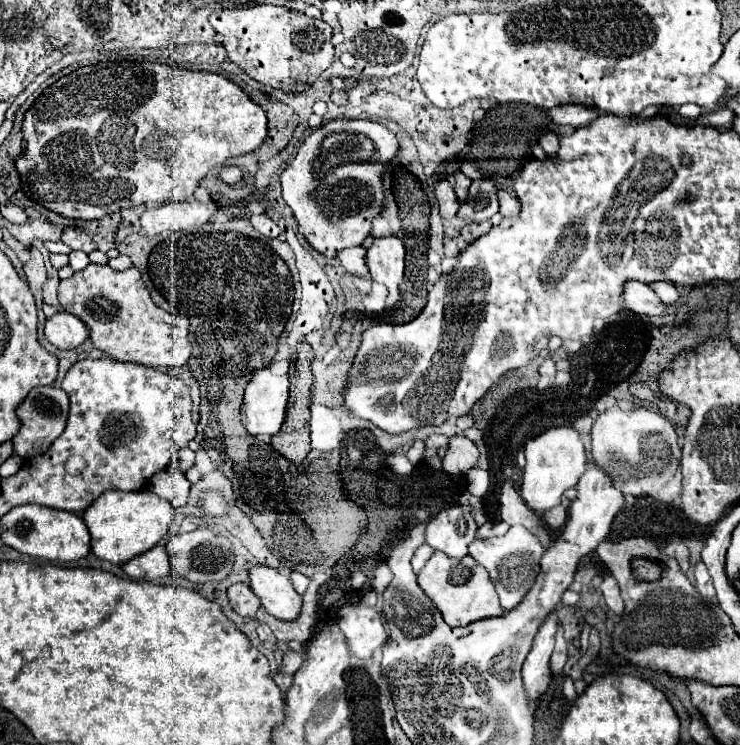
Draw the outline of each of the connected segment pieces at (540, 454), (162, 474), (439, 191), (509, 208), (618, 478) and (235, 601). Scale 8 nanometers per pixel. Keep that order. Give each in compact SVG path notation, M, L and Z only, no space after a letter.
M552 427L542 435L526 443L526 467L522 477L520 495L526 505L538 515L560 505L560 497L566 489L576 487L580 475L586 471L586 449L574 427Z
M170 465L164 471L158 471L156 475L152 475L148 489L154 491L156 495L160 495L162 499L170 501L172 507L178 509L178 507L186 505L190 481L184 477L184 473L176 465Z
M442 179L442 181L436 185L434 193L436 193L438 205L440 205L440 215L442 215L442 219L452 219L452 217L456 215L456 211L458 211L458 197L456 197L452 185L450 185L446 179Z
M506 189L500 191L498 203L500 203L500 215L502 215L502 217L514 217L514 215L520 213L520 203L518 203L518 199L516 199L510 191L506 191Z
M610 407L598 413L592 425L590 455L602 471L608 471L612 485L624 495L651 497L664 503L672 503L680 497L682 475L678 435L672 423L652 409Z
M236 583L228 587L228 599L232 609L244 617L254 617L260 607L260 599L252 593L252 589L246 583Z

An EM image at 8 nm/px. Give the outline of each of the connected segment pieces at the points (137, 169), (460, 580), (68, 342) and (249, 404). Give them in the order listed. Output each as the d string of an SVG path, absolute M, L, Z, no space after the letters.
M132 61L96 63L96 65L80 67L78 71L70 73L70 75L64 75L62 79L58 79L56 83L46 87L44 93L34 101L34 105L28 109L28 113L24 117L24 127L22 127L24 141L26 141L24 157L16 159L14 165L20 175L22 189L32 201L40 203L42 207L46 207L62 217L92 221L92 219L102 219L108 213L114 213L114 211L120 211L126 207L136 207L136 205L148 203L148 201L158 201L158 203L174 201L174 203L178 203L178 201L192 197L192 193L195 193L194 189L200 188L200 185L210 187L216 179L222 181L220 177L222 168L229 166L222 163L260 147L266 139L266 129L268 129L266 113L236 83L232 83L224 75L206 73L206 71L176 69L176 67L160 65L160 63L132 63Z
M436 551L418 571L418 585L432 599L434 607L442 613L444 621L450 627L464 627L478 619L504 615L504 609L498 603L498 595L488 577L488 571L484 571L484 567L480 567L470 555L454 559L446 553Z
M56 313L54 317L46 319L44 335L58 349L76 349L88 339L90 331L86 323L80 321L76 315Z
M260 369L254 373L244 389L242 403L242 423L250 435L276 435L284 423L288 403L288 379L274 375L270 369Z

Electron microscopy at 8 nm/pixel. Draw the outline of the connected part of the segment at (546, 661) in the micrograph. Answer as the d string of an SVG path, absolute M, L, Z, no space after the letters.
M552 613L552 615L548 615L548 619L540 627L538 635L534 637L532 649L524 661L524 667L522 667L524 689L532 699L538 699L552 681L550 655L554 651L556 629L558 629L558 621L556 621L556 615Z

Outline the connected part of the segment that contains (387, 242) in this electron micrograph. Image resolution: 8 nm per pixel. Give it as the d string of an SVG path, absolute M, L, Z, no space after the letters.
M380 237L376 241L372 241L372 245L368 247L368 253L366 253L366 265L370 269L370 275L376 283L384 285L392 295L388 295L388 307L386 309L392 309L400 297L400 285L404 281L404 243L400 237Z

